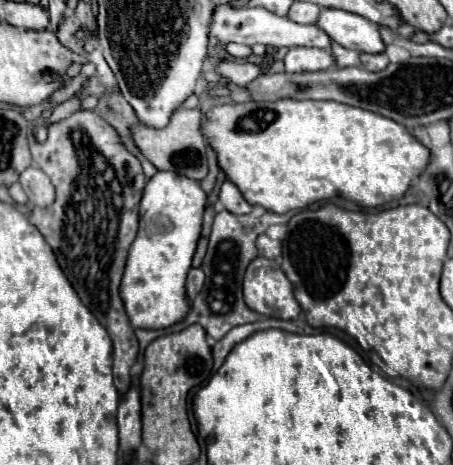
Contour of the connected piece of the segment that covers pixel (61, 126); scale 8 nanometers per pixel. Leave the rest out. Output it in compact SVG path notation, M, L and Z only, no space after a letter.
M77 110L65 120L53 122L47 126L47 140L45 144L31 144L31 154L35 164L51 178L57 190L57 200L47 208L37 208L27 214L29 222L39 228L47 244L57 254L59 266L77 290L81 302L91 310L91 314L107 328L111 340L113 340L113 378L115 388L123 396L131 388L131 376L129 368L137 358L137 338L135 330L129 324L129 318L125 314L123 302L119 298L119 282L123 276L125 260L131 242L137 236L137 222L139 222L139 200L143 194L143 188L147 184L147 178L143 176L139 160L129 154L121 142L117 132L93 110Z

